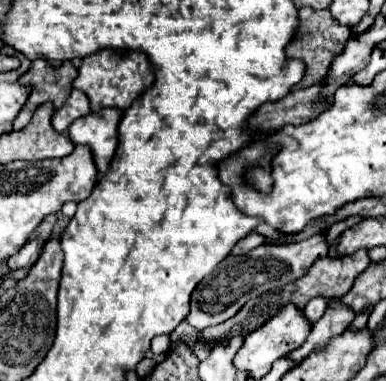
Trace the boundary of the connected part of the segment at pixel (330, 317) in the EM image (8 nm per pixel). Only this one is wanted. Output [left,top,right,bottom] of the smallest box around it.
[287,300,355,364]

